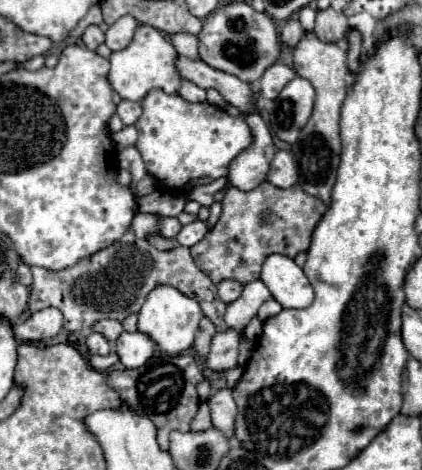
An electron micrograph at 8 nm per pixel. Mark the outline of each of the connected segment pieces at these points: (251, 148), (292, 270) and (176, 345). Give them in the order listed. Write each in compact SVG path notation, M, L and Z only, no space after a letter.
M258 109L244 113L244 119L252 131L252 143L232 159L228 183L242 191L250 191L266 181L266 171L270 169L276 147Z
M268 255L262 265L260 279L282 307L302 309L314 301L314 289L302 267L286 255Z
M158 285L148 293L138 313L138 331L150 335L158 343L160 351L168 355L178 355L194 345L194 335L200 319L202 319L202 309L196 299L184 295L172 285Z

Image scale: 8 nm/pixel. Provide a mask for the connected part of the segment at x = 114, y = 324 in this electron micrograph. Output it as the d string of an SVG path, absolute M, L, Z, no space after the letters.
M102 319L102 321L94 323L92 329L98 331L98 333L102 333L110 343L114 343L120 337L120 333L124 331L122 323L120 321L114 321L114 319Z

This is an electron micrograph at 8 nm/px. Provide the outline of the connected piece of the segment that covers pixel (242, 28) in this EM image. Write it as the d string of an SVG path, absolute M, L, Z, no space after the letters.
M228 3L226 7L216 9L204 21L202 31L198 33L198 53L204 63L224 73L236 75L246 83L256 83L262 77L262 71L278 57L278 35L274 21L264 13L264 31L262 15L258 15L250 3Z

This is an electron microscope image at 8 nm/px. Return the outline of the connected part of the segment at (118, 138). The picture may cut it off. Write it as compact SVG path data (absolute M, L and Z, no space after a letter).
M130 125L130 127L124 127L124 129L118 131L118 133L112 133L112 139L114 139L114 143L116 143L118 149L122 149L122 147L130 147L130 145L136 143L136 139L138 139L138 131L136 131L134 125Z

